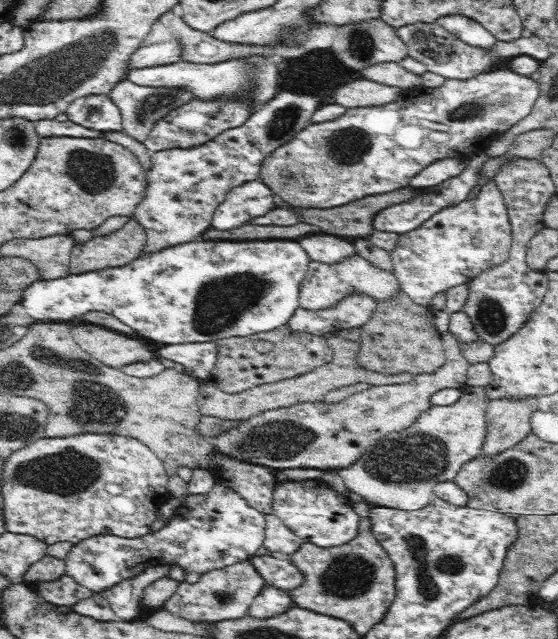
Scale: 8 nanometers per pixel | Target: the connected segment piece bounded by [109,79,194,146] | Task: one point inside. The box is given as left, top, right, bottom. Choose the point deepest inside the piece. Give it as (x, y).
(141, 106)

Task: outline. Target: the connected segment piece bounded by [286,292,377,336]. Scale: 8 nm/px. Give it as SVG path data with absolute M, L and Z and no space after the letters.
M362 292L354 293L346 296L344 300L338 300L335 305L323 309L298 308L292 313L286 326L292 331L316 336L338 334L341 330L365 325L376 307L377 302L372 299L372 296Z

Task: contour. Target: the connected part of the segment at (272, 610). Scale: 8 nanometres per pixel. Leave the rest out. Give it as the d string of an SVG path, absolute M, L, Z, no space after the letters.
M267 585L262 587L260 594L257 594L256 598L254 598L248 615L258 619L274 618L276 615L284 614L293 606L295 604L293 604L289 591Z

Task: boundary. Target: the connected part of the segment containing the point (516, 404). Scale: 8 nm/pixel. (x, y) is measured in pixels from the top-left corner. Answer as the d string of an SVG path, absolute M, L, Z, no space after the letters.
M505 397L489 401L486 408L487 434L479 456L492 458L516 446L530 431L537 398Z

